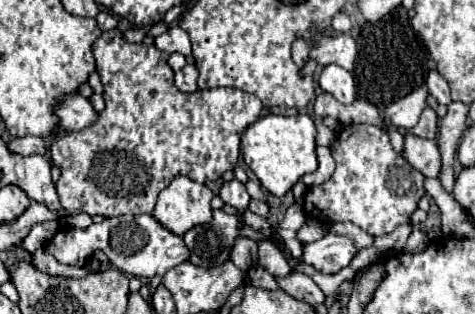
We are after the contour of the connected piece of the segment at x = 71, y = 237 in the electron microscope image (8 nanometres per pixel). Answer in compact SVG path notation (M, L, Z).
M121 215L93 223L87 231L83 229L61 229L47 243L47 251L63 265L83 267L95 249L103 249L111 257L111 265L123 273L153 279L155 275L163 277L169 269L179 263L189 261L189 249L183 243L183 237L169 233L165 227L157 225L153 215Z

